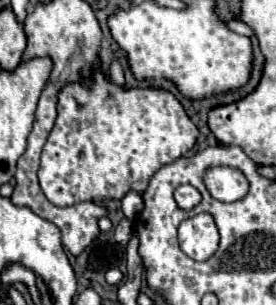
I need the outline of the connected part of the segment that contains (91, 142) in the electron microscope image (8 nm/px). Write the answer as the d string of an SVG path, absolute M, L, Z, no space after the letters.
M92 65L90 75L78 77L78 81L68 83L58 93L58 115L54 127L42 149L42 163L38 171L40 187L46 199L58 207L90 201L102 203L106 199L122 199L128 191L144 193L152 175L168 163L174 163L186 155L200 131L186 115L182 103L162 87L122 87L110 81L100 69Z

